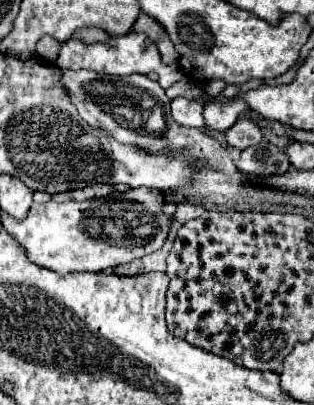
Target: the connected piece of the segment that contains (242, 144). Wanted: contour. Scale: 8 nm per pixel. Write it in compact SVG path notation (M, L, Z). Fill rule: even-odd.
M240 116L236 120L236 124L230 130L226 130L224 134L226 134L228 144L234 146L234 148L240 148L240 150L244 150L248 146L254 146L254 144L262 142L262 138L264 138L260 126L246 116Z

